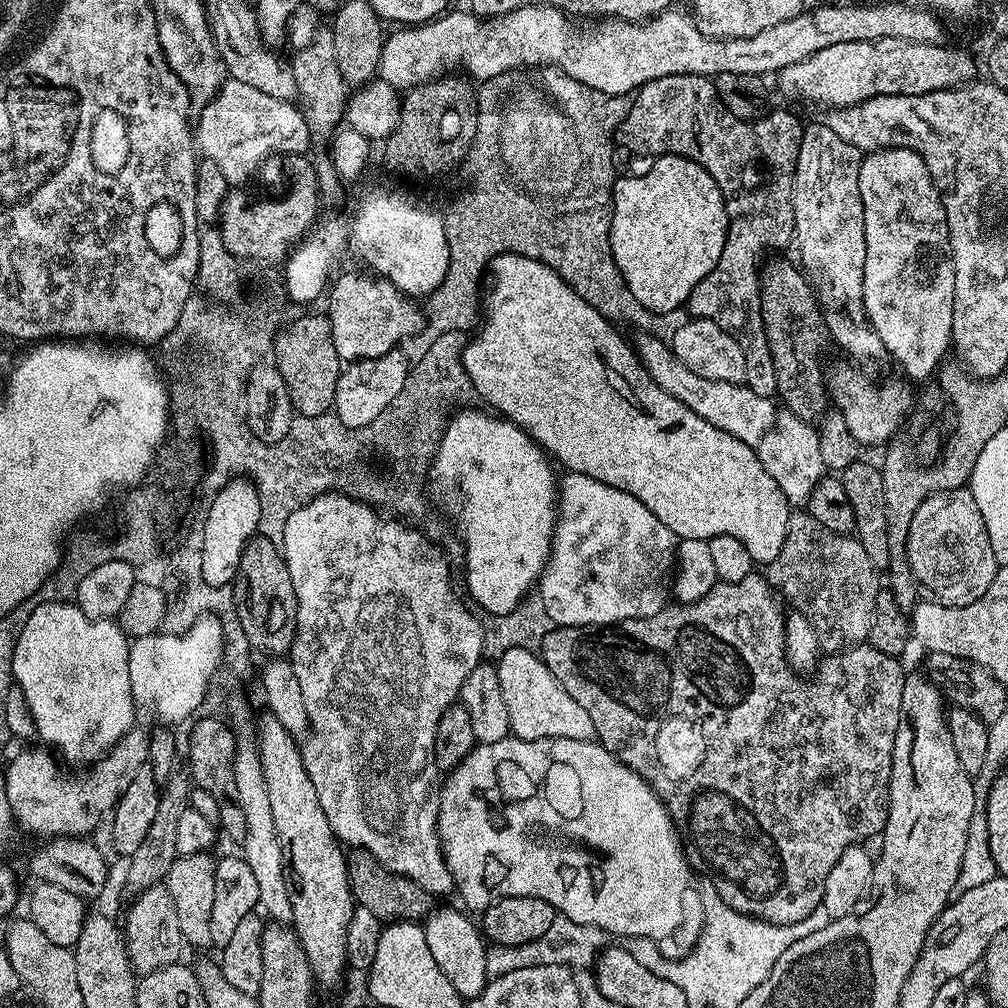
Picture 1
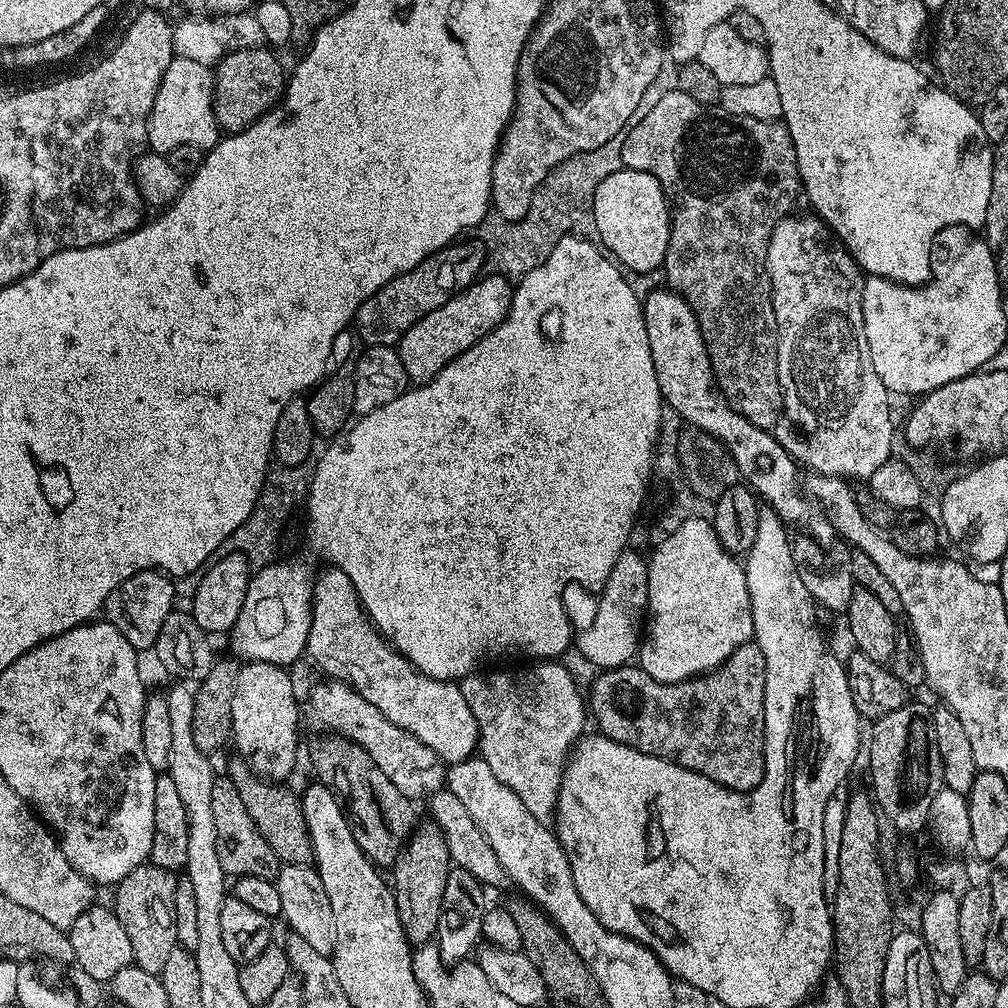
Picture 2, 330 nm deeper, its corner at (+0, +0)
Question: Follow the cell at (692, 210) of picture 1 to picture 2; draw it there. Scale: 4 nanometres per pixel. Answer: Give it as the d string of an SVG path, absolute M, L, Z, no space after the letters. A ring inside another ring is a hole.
M627 168L622 170L622 174L602 178L602 182L598 182L598 190L594 190L593 210L599 243L629 273L652 274L663 265L672 233L672 214L654 174Z

